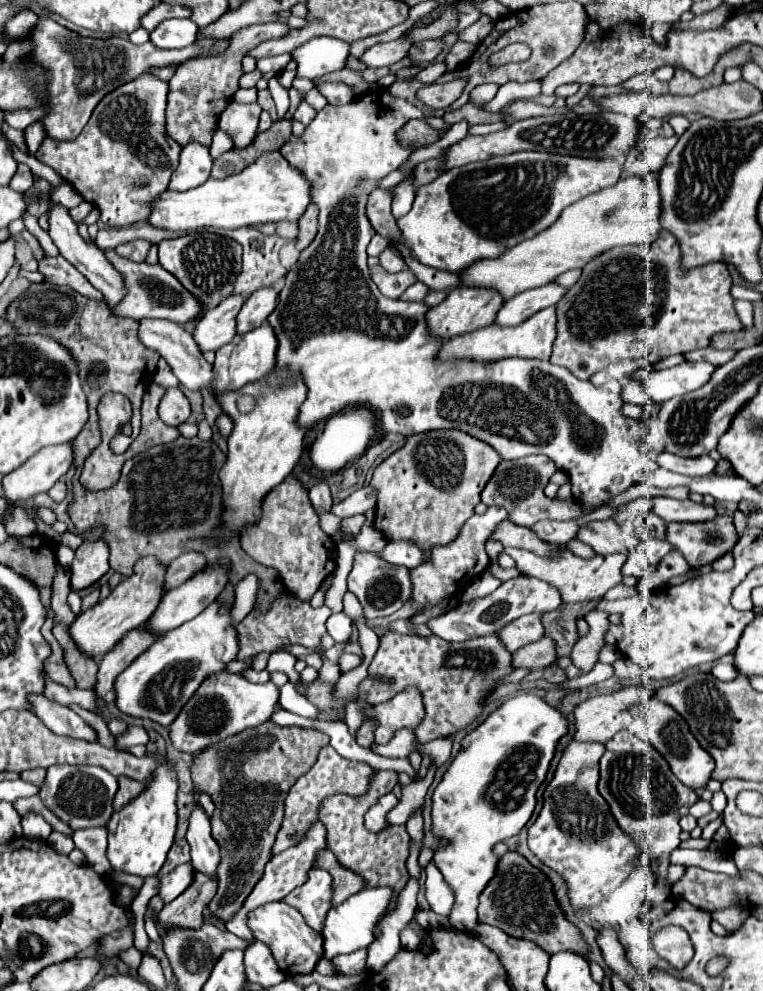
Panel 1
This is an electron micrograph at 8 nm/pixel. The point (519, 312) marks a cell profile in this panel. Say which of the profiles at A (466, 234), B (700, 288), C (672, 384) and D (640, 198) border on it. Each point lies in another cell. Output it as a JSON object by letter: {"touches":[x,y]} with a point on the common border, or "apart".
{"A":"apart","B":{"touches":[561,297]},"C":"apart","D":{"touches":[527,290]}}

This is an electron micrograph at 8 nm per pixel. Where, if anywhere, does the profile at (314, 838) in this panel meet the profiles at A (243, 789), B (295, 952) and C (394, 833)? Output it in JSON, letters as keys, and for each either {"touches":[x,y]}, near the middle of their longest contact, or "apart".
{"A":{"touches":[251,890]},"B":{"touches":[254,909]},"C":{"touches":[325,833]}}

